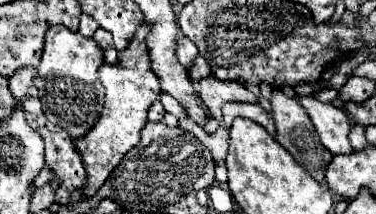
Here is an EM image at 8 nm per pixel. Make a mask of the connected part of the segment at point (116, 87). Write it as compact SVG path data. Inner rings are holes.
M147 24L139 26L131 44L123 52L119 52L117 64L113 66L103 64L99 68L99 78L105 88L105 104L99 122L95 122L95 126L83 138L75 140L75 148L81 154L85 174L87 174L85 188L83 188L85 198L95 196L97 190L103 186L103 182L109 178L111 170L121 162L121 158L139 144L141 128L147 122L147 110L161 96L159 78L151 70L149 52L145 46L145 36L149 32L147 28L149 28Z

